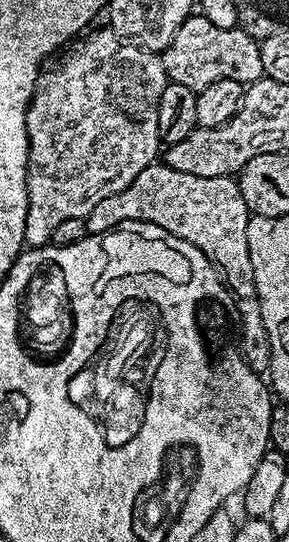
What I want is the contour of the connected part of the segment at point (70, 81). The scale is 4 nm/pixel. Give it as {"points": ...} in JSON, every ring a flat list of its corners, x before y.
{"points":[[93,29,77,37,67,47,68,51,65,49,55,61,41,69,36,87,30,92,26,112,28,207,26,224,22,227,23,241,29,247,49,245,54,228,58,228,62,220,87,218,106,196,128,187,134,176,153,165,161,153,158,100,170,81,163,61,155,53,120,38,112,29,103,29]]}

